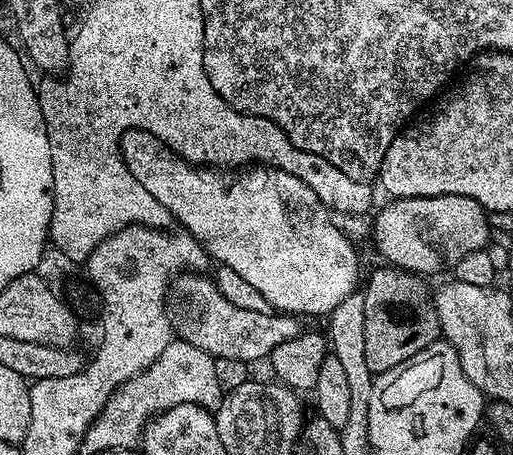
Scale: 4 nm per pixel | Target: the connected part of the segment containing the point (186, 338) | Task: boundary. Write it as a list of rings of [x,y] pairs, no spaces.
[[[184,272],[169,285],[166,309],[168,320],[172,323],[175,337],[186,344],[194,344],[194,348],[202,348],[202,352],[211,354],[217,360],[223,360],[228,364],[248,364],[244,362],[256,362],[259,358],[267,359],[278,348],[278,344],[286,340],[294,340],[302,332],[301,319],[283,312],[265,312],[255,310],[246,312],[246,308],[234,308],[226,296],[215,284],[211,277],[203,278],[205,275],[200,272]]]

